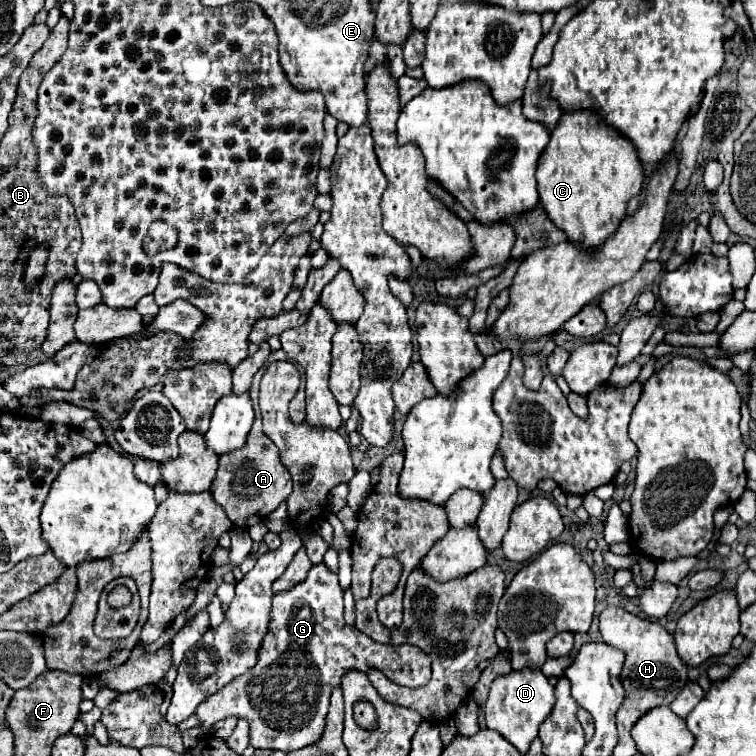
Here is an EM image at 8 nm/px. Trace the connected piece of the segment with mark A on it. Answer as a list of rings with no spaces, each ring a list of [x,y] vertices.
[[[256,410],[254,426],[248,434],[248,444],[236,452],[220,456],[218,474],[214,478],[210,494],[214,502],[222,506],[222,510],[236,528],[250,528],[262,522],[270,512],[274,512],[280,506],[280,502],[284,502],[290,496],[290,492],[292,492],[292,478],[288,476],[288,470],[280,466],[278,448],[268,440],[268,436],[264,436],[260,410]]]

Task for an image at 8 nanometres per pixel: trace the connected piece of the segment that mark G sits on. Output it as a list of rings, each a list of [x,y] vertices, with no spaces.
[[[324,564],[312,566],[304,584],[276,594],[272,602],[270,628],[258,652],[258,664],[204,700],[196,710],[200,728],[208,732],[220,718],[236,716],[250,722],[250,744],[254,748],[292,752],[320,740],[332,690],[340,686],[348,670],[368,672],[372,668],[400,686],[418,688],[430,680],[430,656],[416,646],[386,646],[344,624],[342,588],[338,576]]]

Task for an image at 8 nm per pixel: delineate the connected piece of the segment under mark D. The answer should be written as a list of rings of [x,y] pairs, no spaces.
[[[510,672],[494,680],[490,696],[484,704],[486,726],[500,732],[522,754],[528,752],[530,742],[538,736],[538,726],[548,718],[554,708],[554,688],[542,672]]]

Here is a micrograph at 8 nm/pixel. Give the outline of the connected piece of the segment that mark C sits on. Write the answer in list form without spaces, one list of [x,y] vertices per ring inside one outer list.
[[[588,110],[564,112],[552,130],[538,170],[540,206],[548,218],[568,236],[568,242],[582,244],[586,254],[596,252],[628,216],[628,202],[644,182],[642,164],[630,140],[624,140],[614,128],[600,122],[598,114]]]

